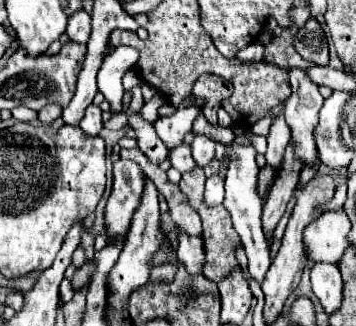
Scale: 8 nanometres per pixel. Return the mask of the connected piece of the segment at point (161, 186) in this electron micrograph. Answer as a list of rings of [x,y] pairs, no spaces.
[[[139,147],[121,149],[119,156],[123,159],[133,159],[133,161],[137,161],[141,165],[143,173],[165,195],[165,199],[169,203],[169,213],[171,213],[173,221],[177,223],[177,227],[185,229],[185,233],[189,233],[189,235],[197,235],[197,237],[201,235],[201,217],[199,217],[199,213],[191,205],[187,205],[187,197],[183,197],[179,185],[173,185],[167,179],[165,171],[159,169],[159,165],[147,161],[147,157],[143,155],[143,151]]]

